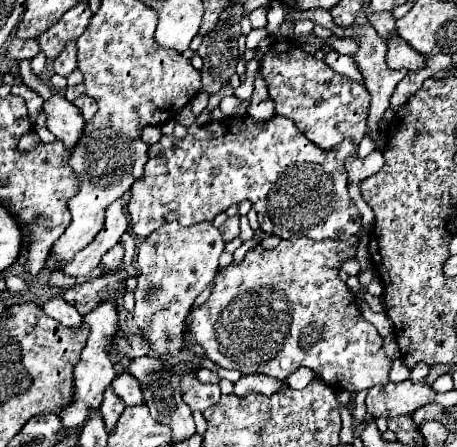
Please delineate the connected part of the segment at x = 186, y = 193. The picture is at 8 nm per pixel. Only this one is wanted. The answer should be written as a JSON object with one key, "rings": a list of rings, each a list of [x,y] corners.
{"rings":[[[234,116],[234,118],[224,118],[220,122],[208,122],[204,126],[200,124],[192,124],[188,128],[188,134],[182,138],[182,140],[166,140],[162,138],[158,144],[152,144],[150,150],[148,150],[148,164],[146,164],[146,170],[144,170],[144,176],[140,180],[134,182],[132,190],[130,190],[130,200],[128,200],[128,216],[130,216],[130,232],[138,238],[146,238],[150,232],[154,232],[156,228],[160,228],[162,224],[166,222],[180,222],[182,226],[192,226],[196,222],[204,222],[204,220],[214,220],[214,216],[218,212],[224,212],[228,206],[232,204],[240,204],[244,200],[250,200],[252,202],[252,208],[258,212],[258,218],[260,218],[260,228],[266,232],[266,234],[274,234],[274,236],[280,236],[280,238],[296,238],[296,236],[308,236],[312,240],[348,240],[348,238],[358,238],[358,244],[356,244],[356,252],[358,252],[358,262],[362,266],[360,272],[372,268],[372,258],[370,258],[370,252],[368,252],[368,232],[364,230],[362,226],[362,220],[360,220],[360,212],[358,208],[354,206],[354,202],[350,200],[348,196],[348,174],[346,174],[346,158],[356,154],[358,150],[358,144],[354,144],[350,138],[346,138],[344,142],[336,144],[332,150],[320,150],[316,148],[316,144],[312,144],[308,138],[304,138],[304,134],[296,128],[296,124],[284,116],[272,116],[270,120],[252,120],[250,116]]]}

